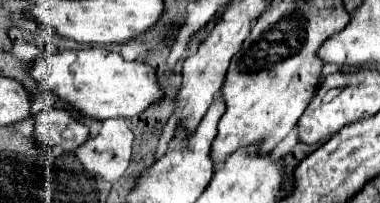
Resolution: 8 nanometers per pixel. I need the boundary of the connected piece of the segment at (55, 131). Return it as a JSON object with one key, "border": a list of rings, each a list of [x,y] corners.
{"border":[[[63,107],[43,109],[37,115],[35,131],[41,143],[45,143],[47,147],[61,145],[65,153],[71,153],[89,137],[89,129],[79,119],[75,119],[69,109]]]}

